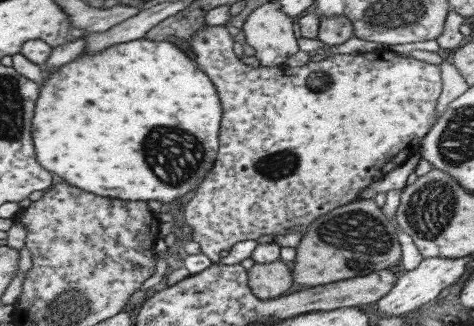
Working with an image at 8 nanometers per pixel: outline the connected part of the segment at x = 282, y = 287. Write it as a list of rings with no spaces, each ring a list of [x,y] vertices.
[[[281,259],[272,263],[254,263],[247,274],[252,293],[261,300],[277,298],[296,284],[288,265]]]

